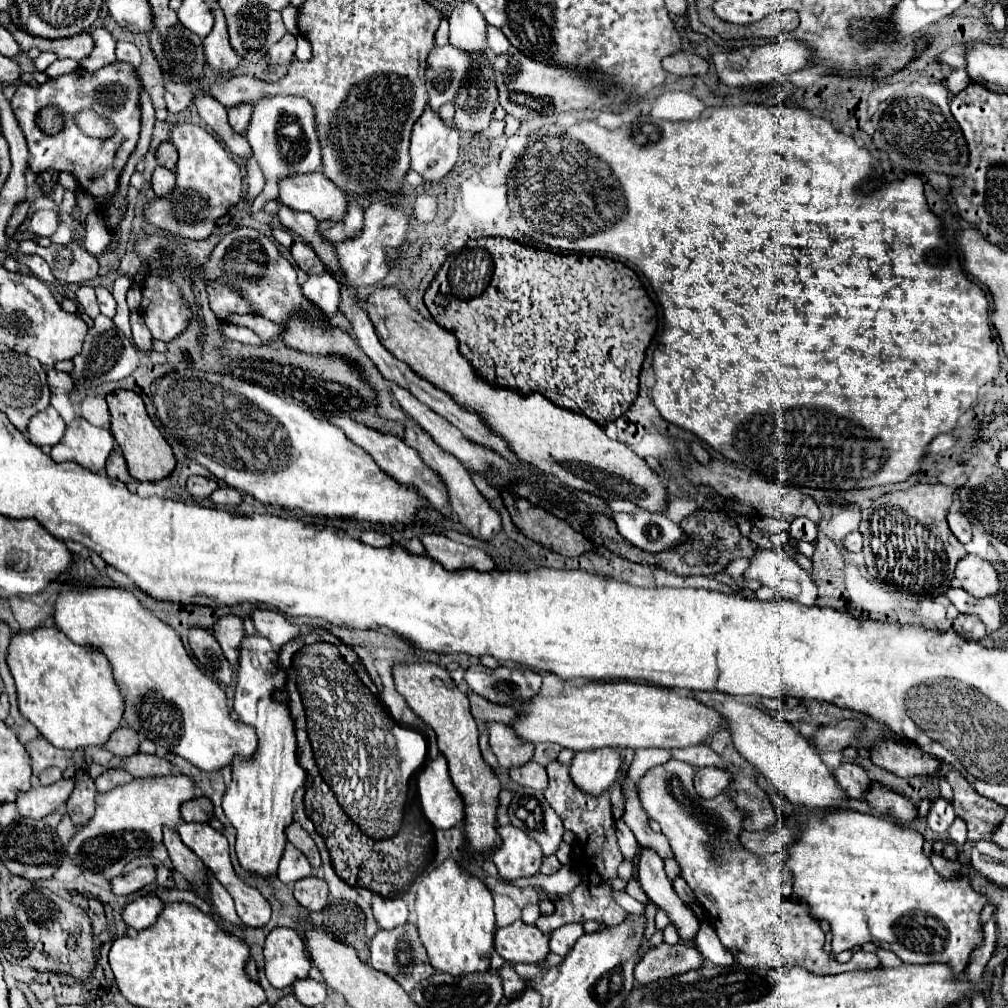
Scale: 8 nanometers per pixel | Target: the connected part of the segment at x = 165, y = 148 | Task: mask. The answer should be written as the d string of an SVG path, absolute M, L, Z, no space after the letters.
M163 141L155 153L155 159L157 159L157 165L163 165L171 171L175 171L175 161L177 161L177 149L169 143L169 141Z

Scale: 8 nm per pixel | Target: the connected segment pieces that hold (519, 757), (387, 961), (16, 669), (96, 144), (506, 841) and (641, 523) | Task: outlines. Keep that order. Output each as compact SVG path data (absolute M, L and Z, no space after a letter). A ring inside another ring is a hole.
M487 723L489 745L501 767L509 769L515 765L523 765L533 757L533 743L523 741L509 725L503 723Z
M407 921L405 925L399 925L391 931L379 931L373 939L371 939L371 965L383 973L387 973L389 977L393 977L407 993L413 993L415 987L429 979L435 973L435 967L429 963L429 955L427 949L423 947L421 939L419 939L419 931L417 925Z
M37 627L31 631L17 631L11 637L7 649L7 665L15 679L19 711L25 719L29 719L39 733L61 749L87 749L89 745L103 745L119 725L123 715L123 697L119 689L115 689L115 681L111 677L111 667L105 655L93 647L77 645L69 637L65 637L57 627Z
M125 61L105 65L93 73L79 67L77 71L69 73L69 75L49 79L39 89L33 89L31 85L19 85L15 91L15 97L11 99L11 109L27 139L29 169L33 173L43 173L47 169L55 169L55 171L67 171L67 173L75 175L81 189L91 193L93 197L97 197L99 215L105 215L107 207L119 201L119 191L117 191L119 175L139 141L141 91L143 91L143 83L139 79L137 69ZM45 105L57 105L57 107L61 107L61 111L65 115L65 129L55 139L43 139L43 133L39 131L39 127L33 121L37 111ZM85 109L93 109L99 117L113 123L115 133L107 139L97 139L97 137L85 135L75 123L75 115Z
M513 825L497 827L497 833L501 843L491 853L491 861L505 881L533 877L539 873L543 853L539 853L539 845L535 845L535 841L531 841L521 829Z
M617 513L613 515L619 533L635 547L647 553L661 553L675 547L683 531L661 513Z

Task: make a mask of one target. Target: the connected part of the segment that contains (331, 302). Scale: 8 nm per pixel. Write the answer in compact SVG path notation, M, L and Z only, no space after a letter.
M311 273L303 285L303 295L319 305L329 319L335 317L339 307L339 285L329 273Z

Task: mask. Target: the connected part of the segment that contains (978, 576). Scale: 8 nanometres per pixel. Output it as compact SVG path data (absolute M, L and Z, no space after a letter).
M967 555L957 563L955 577L973 597L989 597L999 591L999 579L993 565L977 555Z

